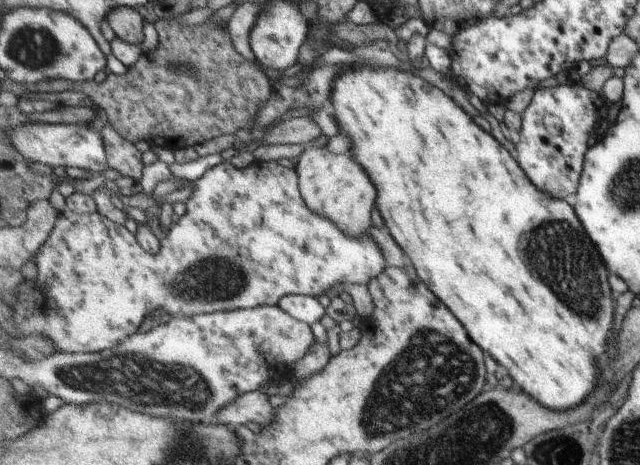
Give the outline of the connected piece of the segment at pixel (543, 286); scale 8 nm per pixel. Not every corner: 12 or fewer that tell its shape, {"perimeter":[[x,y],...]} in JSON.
{"perimeter":[[439,88],[331,104],[419,278],[543,406],[615,308],[574,208]]}

